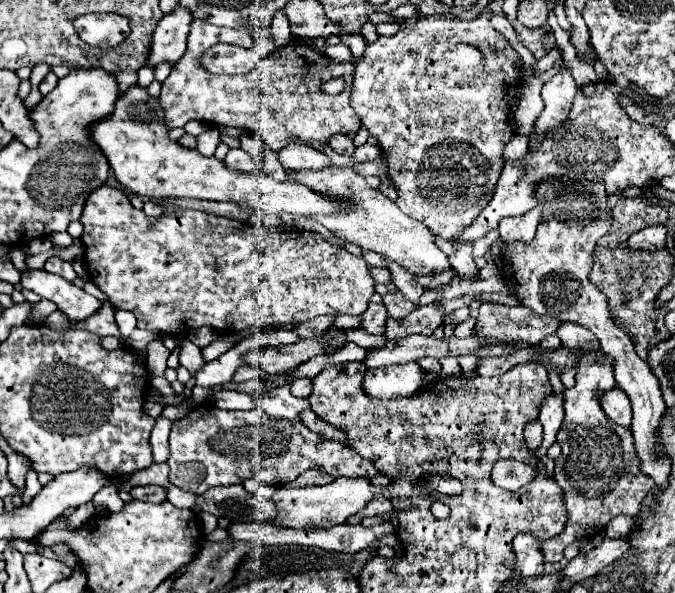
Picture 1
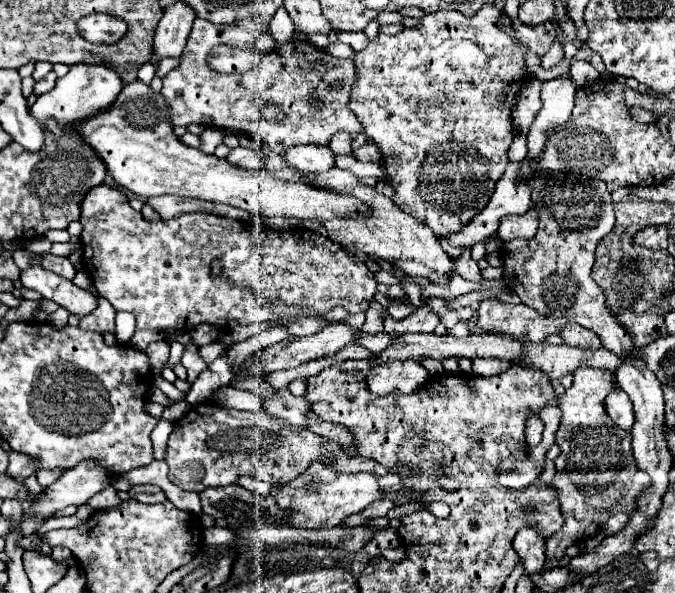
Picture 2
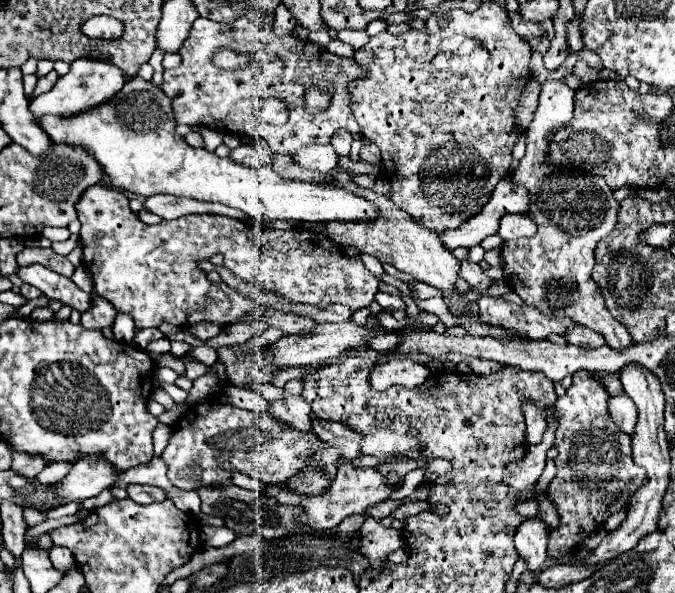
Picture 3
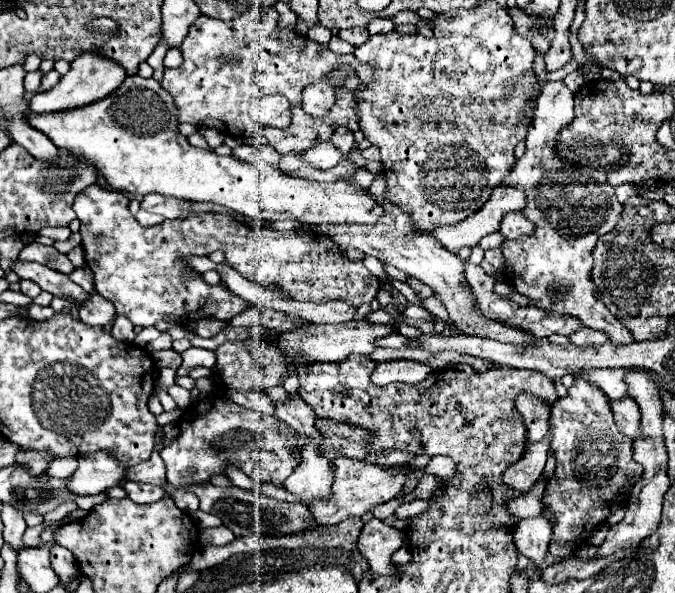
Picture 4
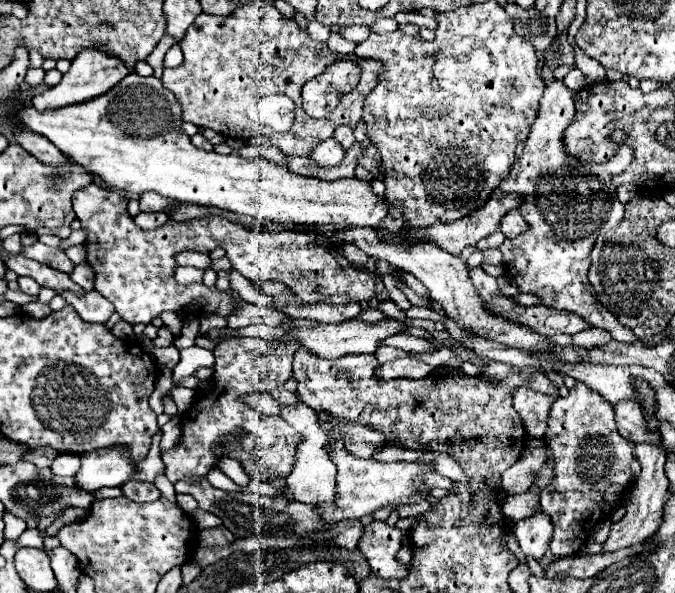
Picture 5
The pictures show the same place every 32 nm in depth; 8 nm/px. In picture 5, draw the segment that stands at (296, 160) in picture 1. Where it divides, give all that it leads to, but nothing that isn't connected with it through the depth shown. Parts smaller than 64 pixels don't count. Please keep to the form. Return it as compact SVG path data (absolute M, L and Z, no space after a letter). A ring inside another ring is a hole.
M332 138L324 140L322 144L318 144L310 154L308 154L310 160L314 160L318 166L322 168L332 168L336 164L340 164L340 160L344 158L344 150L338 142L334 142Z

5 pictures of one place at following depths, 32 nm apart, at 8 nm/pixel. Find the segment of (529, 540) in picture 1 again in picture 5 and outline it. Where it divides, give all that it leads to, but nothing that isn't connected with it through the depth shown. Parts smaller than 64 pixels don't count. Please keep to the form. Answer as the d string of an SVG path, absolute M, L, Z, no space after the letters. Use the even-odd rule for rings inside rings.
M538 512L530 518L518 520L512 526L512 532L526 556L532 556L534 560L542 560L552 540L552 522L544 512Z

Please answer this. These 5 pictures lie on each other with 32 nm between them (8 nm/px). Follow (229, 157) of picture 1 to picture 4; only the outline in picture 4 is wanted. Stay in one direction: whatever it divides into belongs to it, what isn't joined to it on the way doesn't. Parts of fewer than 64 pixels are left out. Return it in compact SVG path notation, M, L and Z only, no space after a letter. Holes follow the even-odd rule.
M240 144L232 150L232 156L238 160L244 160L248 164L278 164L280 154L268 146L268 144Z

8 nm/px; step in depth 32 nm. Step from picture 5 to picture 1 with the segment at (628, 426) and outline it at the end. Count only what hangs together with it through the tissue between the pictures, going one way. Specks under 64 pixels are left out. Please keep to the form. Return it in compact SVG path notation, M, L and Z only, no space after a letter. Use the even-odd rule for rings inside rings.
M614 386L612 390L603 395L600 403L610 420L618 422L620 426L630 426L632 424L632 408L630 408L628 396L622 388Z

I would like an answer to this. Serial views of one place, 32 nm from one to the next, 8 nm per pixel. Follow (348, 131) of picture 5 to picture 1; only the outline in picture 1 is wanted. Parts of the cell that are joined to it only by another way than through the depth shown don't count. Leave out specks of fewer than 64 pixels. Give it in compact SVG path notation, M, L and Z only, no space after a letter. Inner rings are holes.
M336 134L336 136L332 136L330 140L328 140L328 144L330 144L330 148L332 150L336 150L336 152L340 152L340 154L346 154L346 156L352 156L354 154L354 142L352 142L352 138L350 136L346 136L346 134Z

